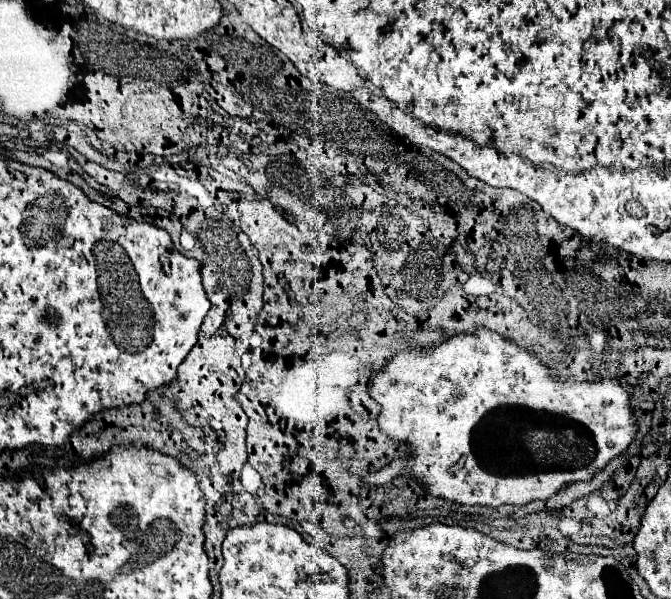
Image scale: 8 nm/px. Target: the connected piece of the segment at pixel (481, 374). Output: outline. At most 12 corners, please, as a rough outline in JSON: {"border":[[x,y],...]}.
{"border":[[484,326],[374,372],[414,476],[470,506],[592,480],[632,386],[560,380]]}

